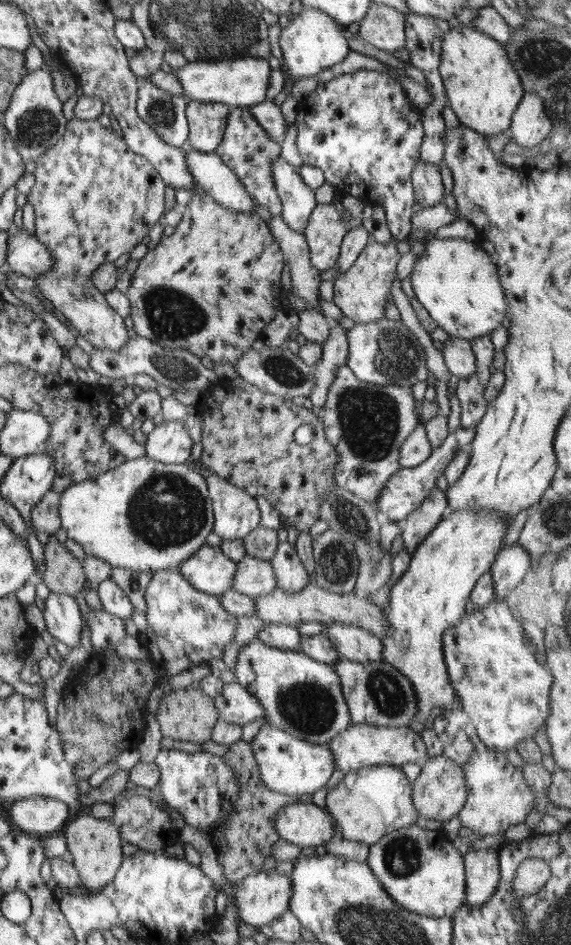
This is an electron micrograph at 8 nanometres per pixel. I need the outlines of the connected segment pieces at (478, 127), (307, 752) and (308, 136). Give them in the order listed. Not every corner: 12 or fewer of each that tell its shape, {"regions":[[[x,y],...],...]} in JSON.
{"regions":[[[453,22],[439,72],[448,105],[484,138],[525,92],[505,46]],[[268,722],[250,746],[261,780],[285,795],[313,795],[336,769],[328,743]],[[374,70],[300,100],[296,144],[409,239],[422,109]]]}

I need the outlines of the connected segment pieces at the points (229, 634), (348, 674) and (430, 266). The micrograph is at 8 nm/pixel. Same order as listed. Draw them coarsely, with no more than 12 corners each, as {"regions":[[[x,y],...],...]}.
{"regions":[[[178,570],[147,584],[154,689],[223,658],[237,616]],[[341,659],[352,723],[407,726],[410,680],[386,661]],[[433,236],[409,276],[450,337],[490,336],[507,316],[478,241]]]}

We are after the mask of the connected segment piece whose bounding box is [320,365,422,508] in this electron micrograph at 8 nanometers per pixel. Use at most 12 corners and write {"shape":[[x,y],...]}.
{"shape":[[335,374],[335,484],[376,508],[422,422],[412,387]]}

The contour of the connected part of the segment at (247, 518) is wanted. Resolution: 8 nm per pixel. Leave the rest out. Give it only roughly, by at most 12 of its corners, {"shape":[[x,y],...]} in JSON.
{"shape":[[203,463],[187,466],[206,480],[212,532],[244,539],[261,524],[256,499],[220,480]]}

